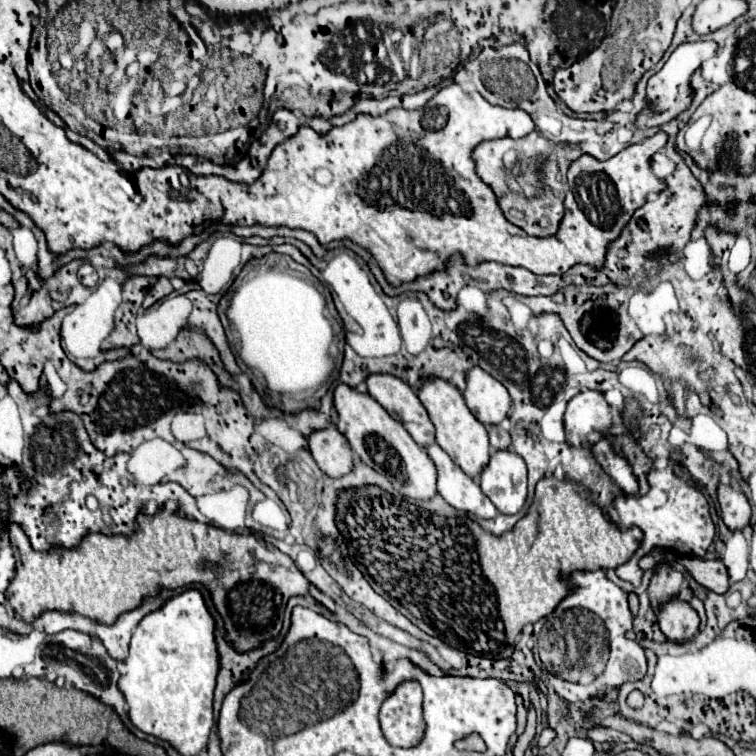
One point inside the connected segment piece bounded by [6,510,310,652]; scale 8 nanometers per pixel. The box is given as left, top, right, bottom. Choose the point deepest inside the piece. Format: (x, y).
(250, 581)

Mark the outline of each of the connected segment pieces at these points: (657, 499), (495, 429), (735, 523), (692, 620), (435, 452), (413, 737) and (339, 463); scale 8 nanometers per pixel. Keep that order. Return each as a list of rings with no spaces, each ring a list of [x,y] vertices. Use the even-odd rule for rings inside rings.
[[[670,460],[666,470],[654,470],[650,472],[650,492],[644,498],[638,496],[618,496],[614,502],[614,508],[618,510],[620,524],[622,526],[638,526],[644,532],[644,540],[636,556],[628,560],[628,564],[622,564],[616,568],[616,574],[622,580],[630,582],[640,582],[642,580],[642,568],[638,566],[640,558],[650,554],[654,548],[664,548],[666,552],[674,552],[676,556],[692,556],[692,558],[702,558],[708,550],[708,546],[714,540],[714,524],[710,518],[710,506],[706,498],[692,486],[688,486],[684,480],[676,478],[674,472],[674,462]]]
[[[488,426],[490,446],[494,450],[508,450],[510,448],[510,434],[502,426]]]
[[[720,484],[718,502],[722,510],[722,520],[732,532],[742,530],[750,522],[750,504],[742,494],[742,490]]]
[[[672,600],[672,604],[664,604],[658,612],[658,626],[666,640],[672,642],[688,642],[700,626],[700,618],[696,610],[682,600]]]
[[[432,444],[426,448],[428,456],[434,460],[438,470],[438,494],[456,510],[474,514],[478,518],[490,520],[496,518],[496,506],[482,494],[480,484],[466,476],[452,458],[438,446]]]
[[[416,682],[400,684],[380,708],[380,726],[386,740],[398,748],[418,746],[426,732],[422,718],[422,688]]]
[[[336,428],[314,432],[310,438],[310,452],[324,474],[330,478],[342,478],[352,472],[352,448]]]

